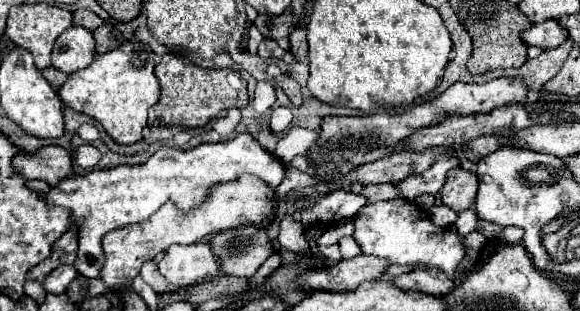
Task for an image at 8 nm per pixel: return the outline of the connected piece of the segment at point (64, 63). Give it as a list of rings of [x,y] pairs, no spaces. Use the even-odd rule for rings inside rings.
[[[71,25],[61,37],[57,37],[53,55],[51,55],[51,65],[67,75],[85,69],[91,65],[95,53],[95,41],[89,29]]]

